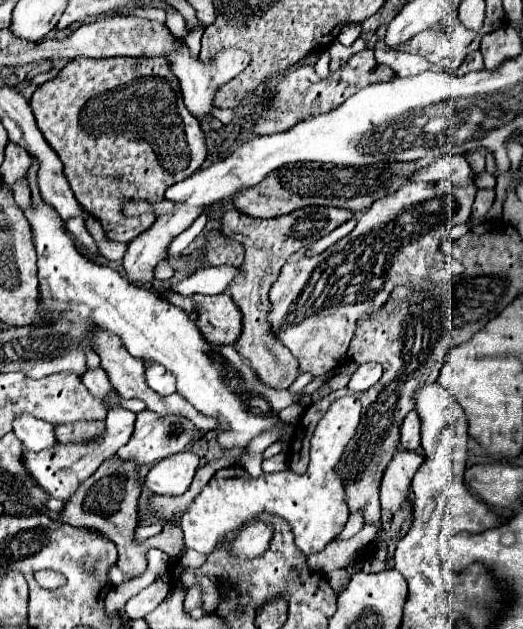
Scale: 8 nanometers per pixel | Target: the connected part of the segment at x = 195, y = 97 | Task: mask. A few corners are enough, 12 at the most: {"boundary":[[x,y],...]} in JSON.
{"boundary":[[184,45],[168,55],[188,111],[204,125],[218,89],[250,57],[226,49],[210,63]]}

